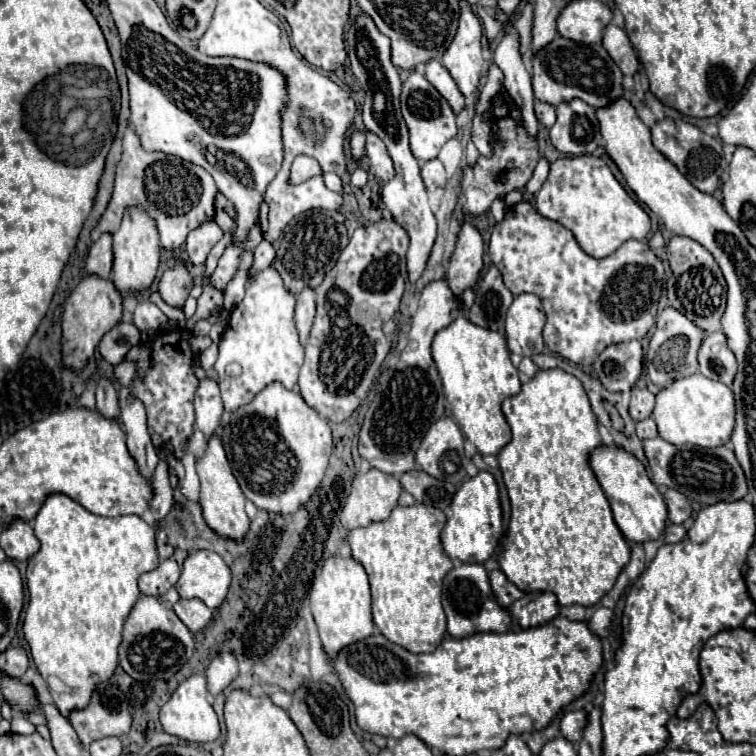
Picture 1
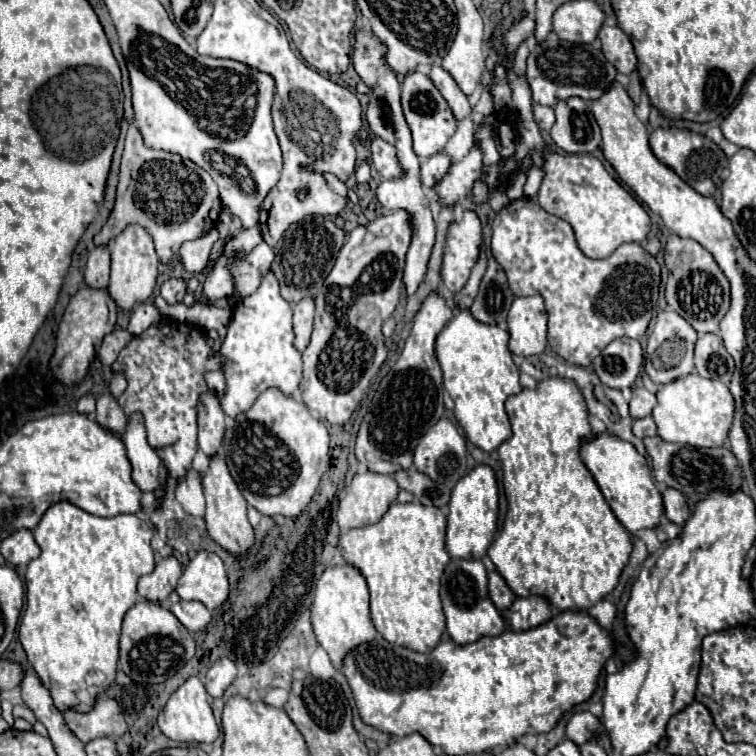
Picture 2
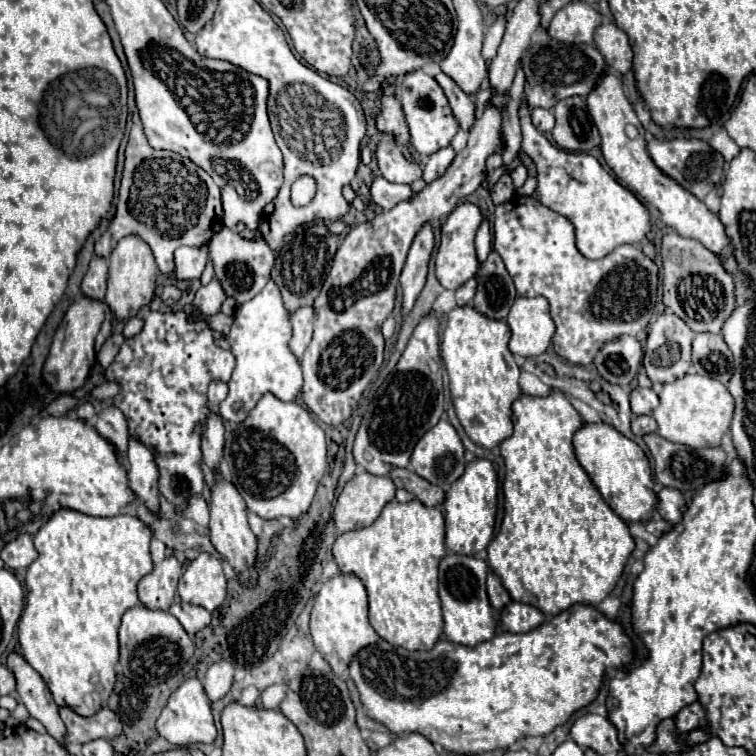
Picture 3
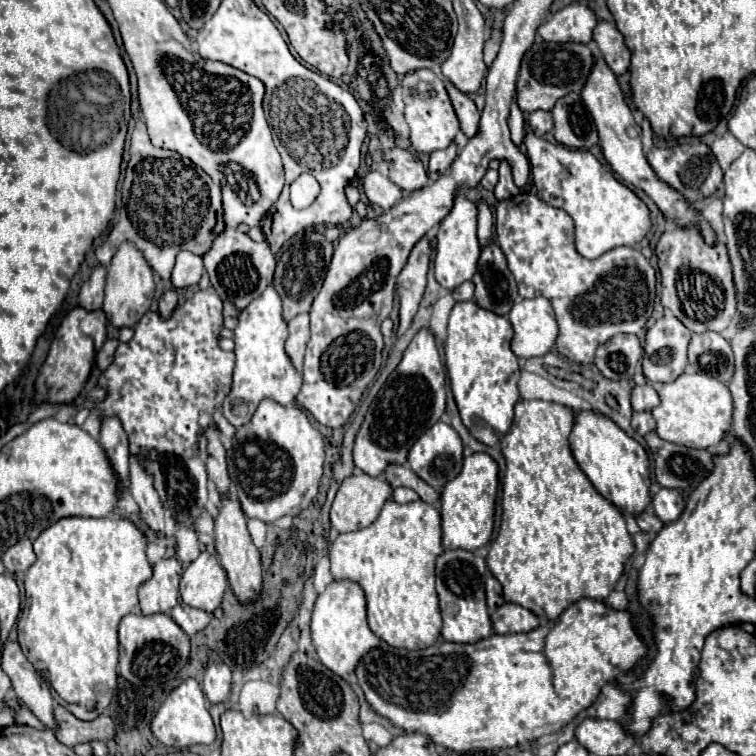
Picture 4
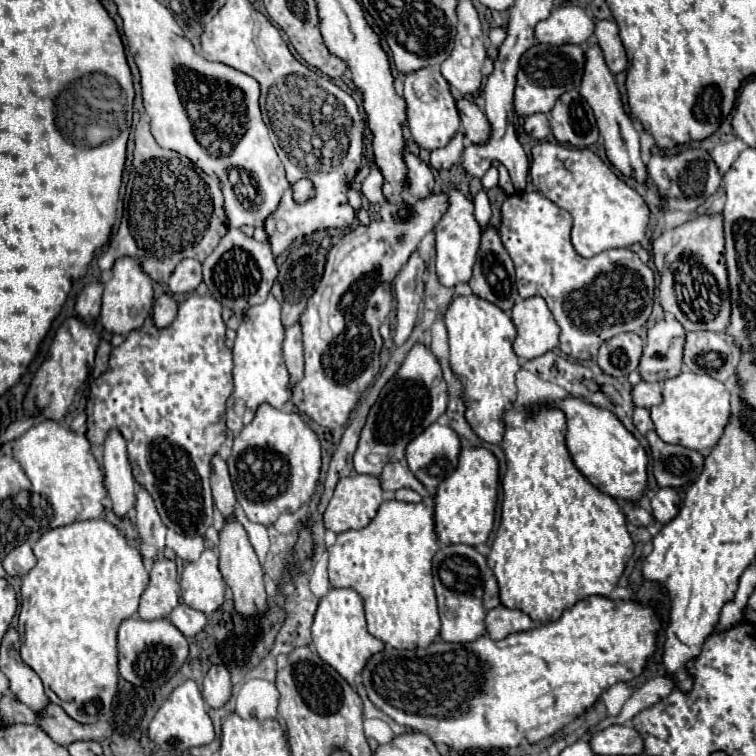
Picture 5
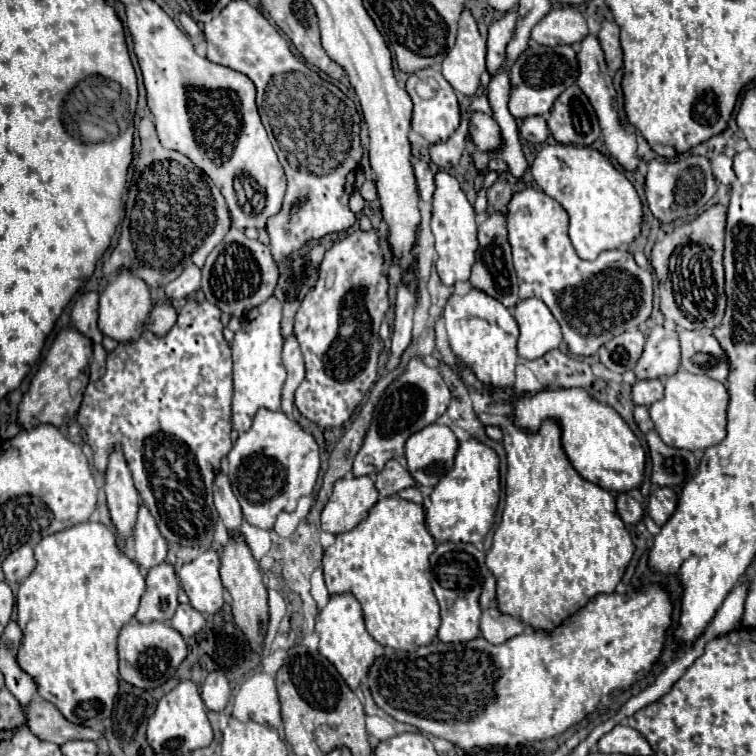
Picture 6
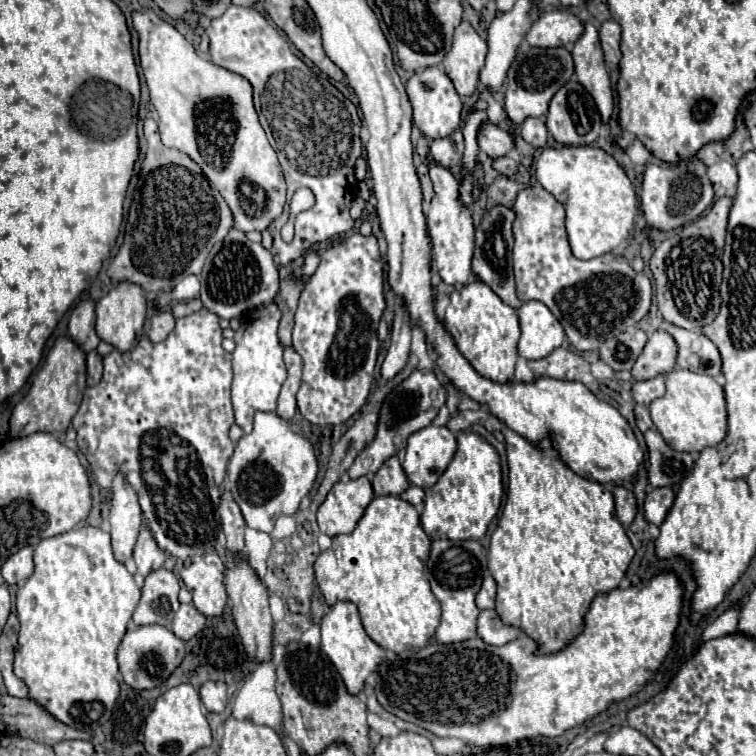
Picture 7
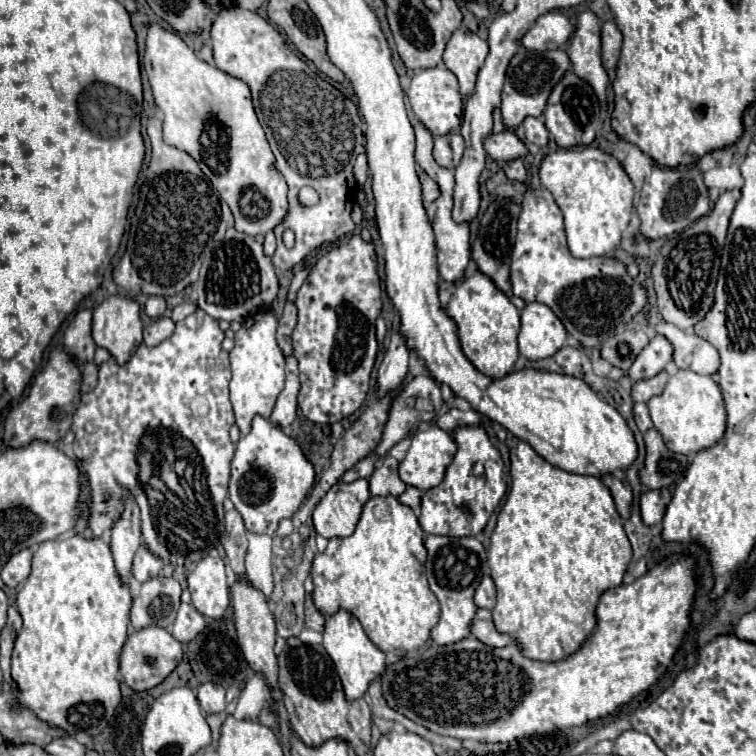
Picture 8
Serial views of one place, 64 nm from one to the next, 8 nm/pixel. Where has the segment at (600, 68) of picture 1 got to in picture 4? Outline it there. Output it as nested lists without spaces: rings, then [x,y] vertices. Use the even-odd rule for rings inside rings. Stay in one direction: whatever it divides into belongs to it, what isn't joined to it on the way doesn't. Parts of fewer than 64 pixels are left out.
[[[538,40],[522,58],[522,68],[518,74],[518,106],[524,112],[552,110],[558,98],[568,92],[580,92],[594,68],[594,52],[586,44],[556,44]]]

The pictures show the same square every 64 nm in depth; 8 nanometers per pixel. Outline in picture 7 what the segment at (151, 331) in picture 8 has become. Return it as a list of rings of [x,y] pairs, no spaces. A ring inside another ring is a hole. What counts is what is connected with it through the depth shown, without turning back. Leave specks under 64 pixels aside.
[[[158,310],[146,320],[144,332],[152,342],[162,342],[174,330],[174,316],[170,310]]]

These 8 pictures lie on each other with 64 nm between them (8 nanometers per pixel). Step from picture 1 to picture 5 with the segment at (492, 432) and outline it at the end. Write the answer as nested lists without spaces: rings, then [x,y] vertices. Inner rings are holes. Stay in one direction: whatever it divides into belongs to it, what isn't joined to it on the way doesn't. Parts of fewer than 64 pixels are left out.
[[[474,294],[454,296],[446,312],[446,328],[450,334],[450,368],[462,378],[466,422],[484,442],[500,444],[504,436],[502,416],[516,400],[514,376],[520,370],[518,356],[512,350],[516,328],[504,310]]]

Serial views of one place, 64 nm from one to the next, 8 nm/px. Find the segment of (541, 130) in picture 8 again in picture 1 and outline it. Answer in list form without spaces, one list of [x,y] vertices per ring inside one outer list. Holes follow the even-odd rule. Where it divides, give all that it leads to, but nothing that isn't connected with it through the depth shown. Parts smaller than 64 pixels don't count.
[[[534,100],[534,110],[536,110],[536,118],[542,126],[550,128],[554,122],[556,122],[556,108],[552,104],[546,104],[546,102],[538,102]]]

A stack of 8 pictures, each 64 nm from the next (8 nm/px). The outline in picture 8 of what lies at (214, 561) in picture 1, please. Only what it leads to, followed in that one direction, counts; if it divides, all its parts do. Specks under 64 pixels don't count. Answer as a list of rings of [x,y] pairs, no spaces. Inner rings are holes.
[[[202,558],[202,562],[198,562],[188,574],[188,590],[192,594],[192,604],[200,614],[208,618],[222,618],[230,604],[222,558]]]

